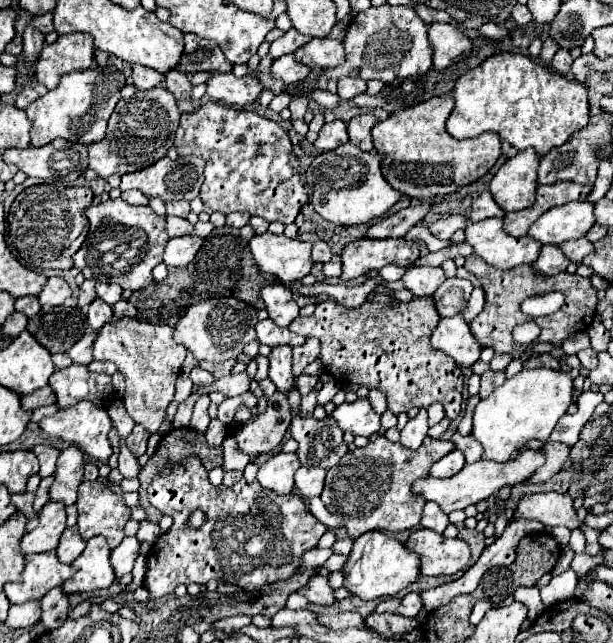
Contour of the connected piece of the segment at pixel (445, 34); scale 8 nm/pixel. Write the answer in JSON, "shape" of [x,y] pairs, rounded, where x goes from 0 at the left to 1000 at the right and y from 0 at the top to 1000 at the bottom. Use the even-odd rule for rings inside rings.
{"shape":[[[721,34],[701,37],[698,62],[708,78],[705,96],[711,109],[728,106],[737,96],[747,96],[750,90],[760,90],[770,78],[770,62],[763,56],[757,56],[747,44]]]}

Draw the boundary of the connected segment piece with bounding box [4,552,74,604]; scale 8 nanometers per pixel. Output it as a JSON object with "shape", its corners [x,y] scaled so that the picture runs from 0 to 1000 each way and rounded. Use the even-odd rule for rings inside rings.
{"shape":[[[88,858],[55,862],[36,890],[33,905],[13,905],[7,924],[16,939],[39,939],[49,933],[65,933],[78,918],[101,911],[121,893],[121,883],[98,877]]]}

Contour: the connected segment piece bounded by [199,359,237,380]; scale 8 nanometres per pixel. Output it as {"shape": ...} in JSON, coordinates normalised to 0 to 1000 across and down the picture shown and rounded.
{"shape":[[[375,558],[362,565],[346,565],[336,560],[326,561],[325,569],[334,575],[344,579],[352,591],[359,589],[364,585],[375,582],[377,574],[387,565],[387,558]]]}

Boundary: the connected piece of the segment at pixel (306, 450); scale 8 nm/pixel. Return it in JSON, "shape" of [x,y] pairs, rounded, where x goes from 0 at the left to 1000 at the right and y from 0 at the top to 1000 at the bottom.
{"shape":[[[483,600],[468,613],[468,619],[476,638],[473,672],[476,681],[489,691],[483,700],[489,722],[522,725],[529,731],[548,725],[555,712],[568,703],[568,694],[558,684],[558,669],[538,650],[496,650],[486,638],[489,611]]]}

